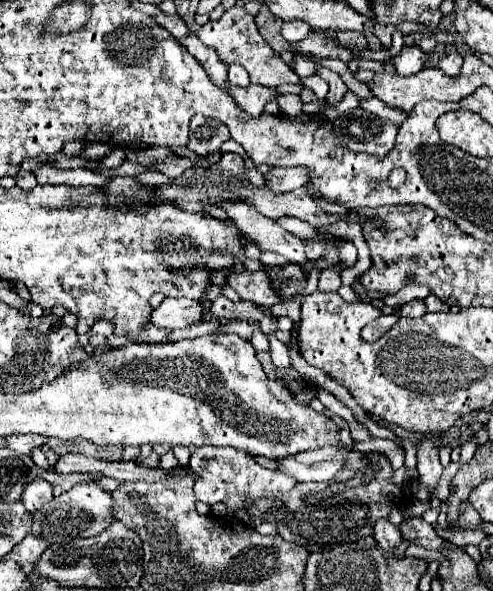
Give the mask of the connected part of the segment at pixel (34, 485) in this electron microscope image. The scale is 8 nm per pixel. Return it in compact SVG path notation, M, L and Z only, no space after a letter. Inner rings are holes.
M41 478L33 480L25 488L25 492L21 494L21 502L27 508L27 512L31 512L31 514L37 512L37 510L41 510L51 498L53 498L53 486L49 482L41 480Z

